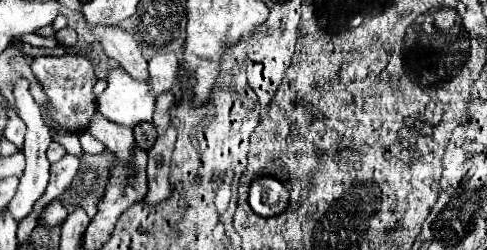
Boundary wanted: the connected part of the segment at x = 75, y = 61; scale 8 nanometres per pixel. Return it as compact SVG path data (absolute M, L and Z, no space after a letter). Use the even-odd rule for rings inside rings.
M65 54L65 56L37 56L33 58L33 74L39 78L39 82L43 84L45 94L51 100L51 110L43 114L45 122L49 124L51 120L55 120L61 128L81 134L87 130L87 124L91 120L91 116L97 110L97 98L93 94L93 86L97 82L95 74L93 74L93 66L85 56L77 56L77 54Z

